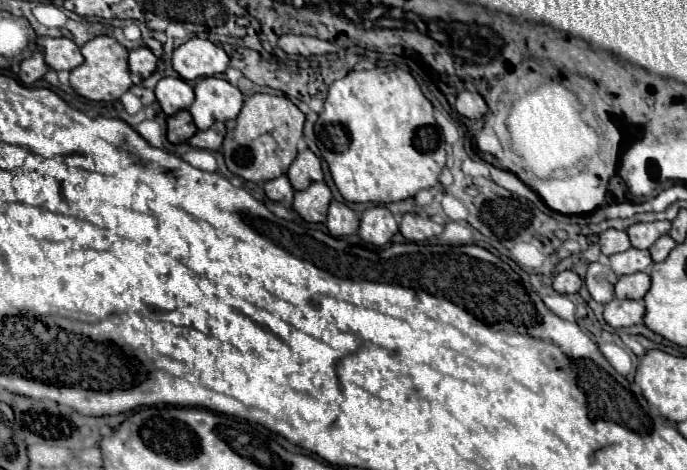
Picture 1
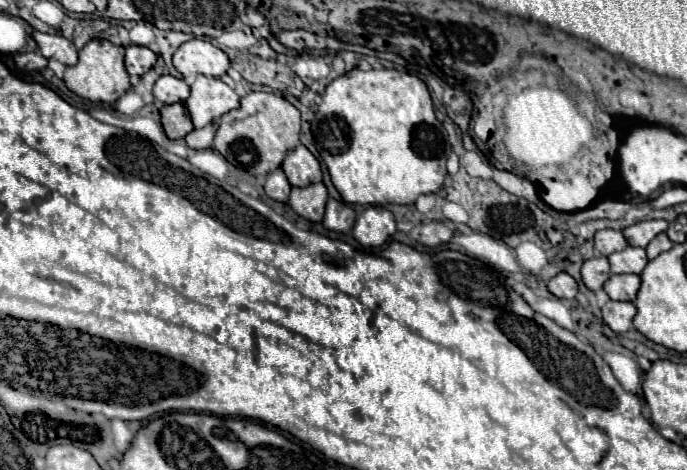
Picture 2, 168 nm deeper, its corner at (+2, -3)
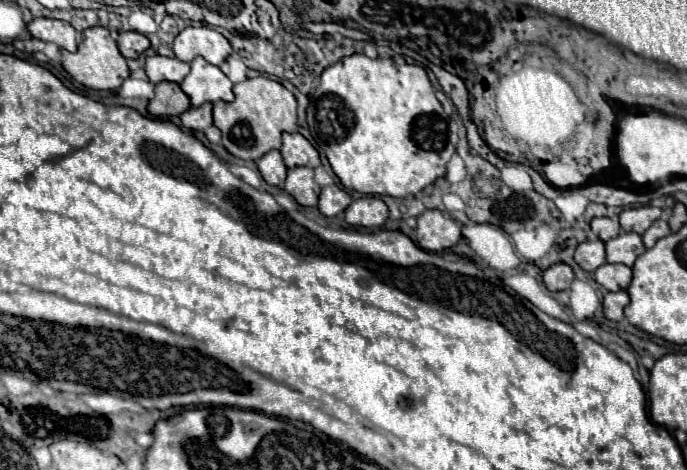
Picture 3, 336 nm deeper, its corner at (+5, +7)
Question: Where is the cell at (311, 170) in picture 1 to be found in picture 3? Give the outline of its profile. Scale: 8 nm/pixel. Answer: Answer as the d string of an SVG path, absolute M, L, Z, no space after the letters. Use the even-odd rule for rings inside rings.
M298 132L282 134L282 158L284 164L288 168L296 168L296 166L308 166L308 168L316 168L320 166L320 156L316 152L316 148Z

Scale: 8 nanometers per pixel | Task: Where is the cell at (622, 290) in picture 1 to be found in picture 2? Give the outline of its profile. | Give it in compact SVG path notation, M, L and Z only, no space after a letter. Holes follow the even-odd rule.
M615 274L605 282L603 288L611 300L635 302L639 286L641 286L641 278L637 274Z

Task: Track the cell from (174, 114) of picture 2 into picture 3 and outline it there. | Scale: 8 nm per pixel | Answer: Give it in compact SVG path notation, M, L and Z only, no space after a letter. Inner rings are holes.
M158 82L154 98L148 102L148 112L156 118L180 116L190 108L190 98L176 82Z

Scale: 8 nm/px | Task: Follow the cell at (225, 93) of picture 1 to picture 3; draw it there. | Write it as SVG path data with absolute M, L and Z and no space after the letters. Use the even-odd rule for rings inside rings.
M196 56L190 66L190 74L182 80L180 88L188 94L192 106L202 106L204 102L216 100L234 100L232 82L218 66L206 62L202 56Z

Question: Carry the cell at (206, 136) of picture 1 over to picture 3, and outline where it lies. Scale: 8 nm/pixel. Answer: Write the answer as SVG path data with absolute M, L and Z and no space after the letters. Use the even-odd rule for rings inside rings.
M206 102L202 106L192 106L180 116L180 120L188 130L206 130L212 124L212 104Z

